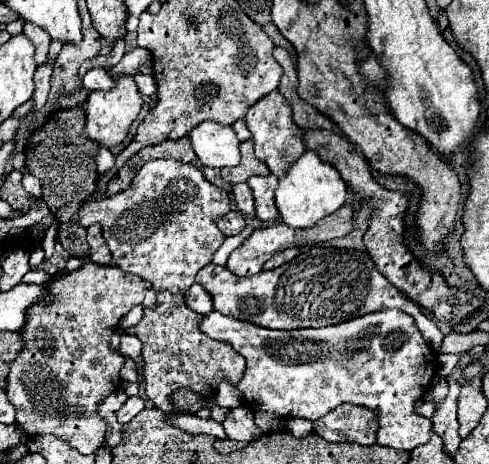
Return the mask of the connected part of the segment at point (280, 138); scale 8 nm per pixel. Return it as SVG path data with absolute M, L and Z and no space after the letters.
M273 91L267 97L263 97L261 101L257 101L245 115L245 123L253 135L253 143L255 143L255 157L261 159L273 175L283 177L285 171L289 169L289 165L299 159L305 153L305 145L303 145L303 135L305 131L299 129L293 123L293 111L291 105L287 103L287 99L279 93Z

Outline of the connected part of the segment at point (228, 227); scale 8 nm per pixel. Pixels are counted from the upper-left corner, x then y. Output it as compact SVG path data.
M229 211L227 215L221 217L221 221L215 223L223 235L239 235L245 227L245 217L239 211Z

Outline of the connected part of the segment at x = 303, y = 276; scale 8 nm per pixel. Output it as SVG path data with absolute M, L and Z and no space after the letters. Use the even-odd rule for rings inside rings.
M313 247L303 251L295 261L281 265L273 271L263 271L253 277L235 277L229 269L209 263L197 273L201 283L213 297L213 307L235 319L243 319L267 329L297 329L297 327L329 327L383 309L401 309L409 313L423 339L437 353L443 343L439 327L427 319L419 307L409 301L387 277L383 277L369 253L335 247Z

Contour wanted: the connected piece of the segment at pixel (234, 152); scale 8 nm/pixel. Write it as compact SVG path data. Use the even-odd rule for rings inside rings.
M205 121L189 133L191 145L199 161L207 167L235 167L239 165L239 139L233 127Z

